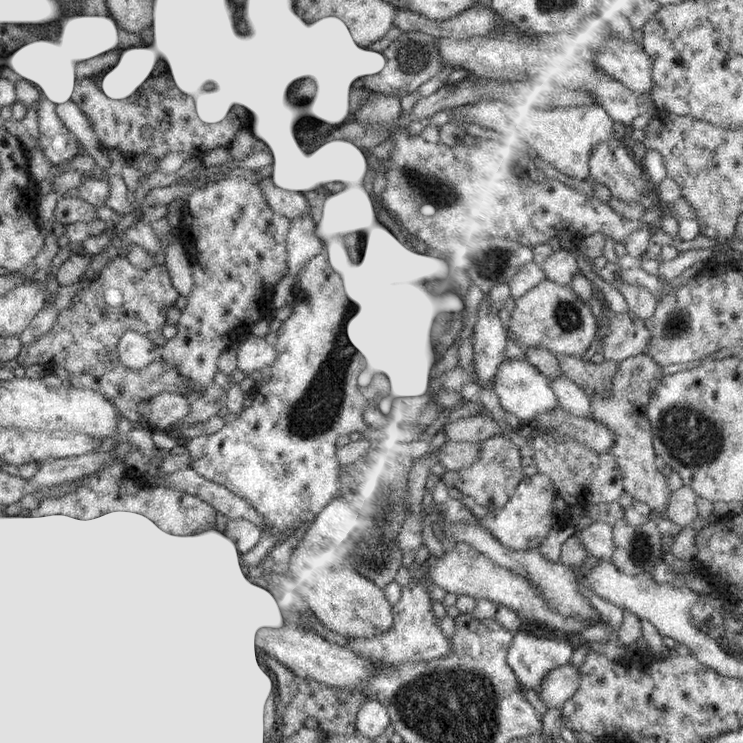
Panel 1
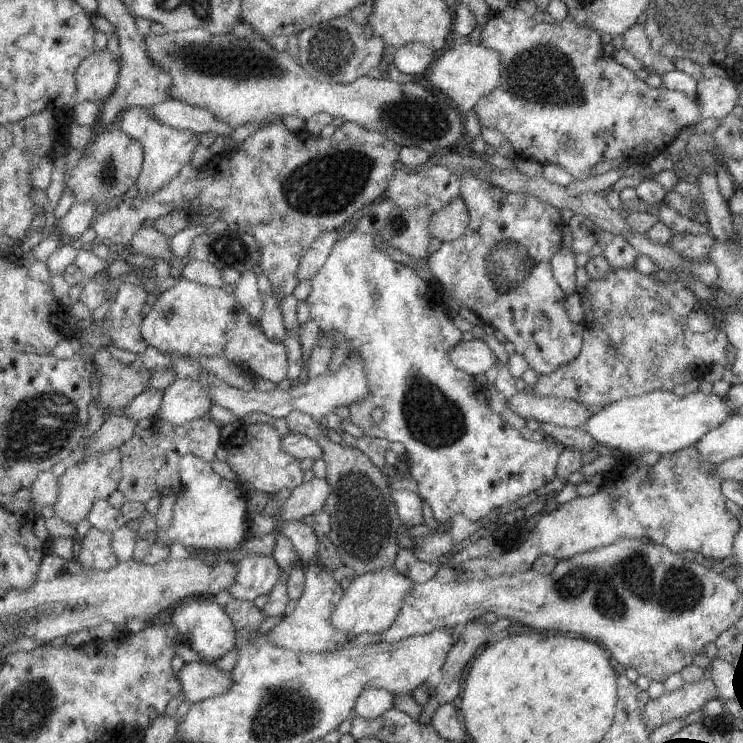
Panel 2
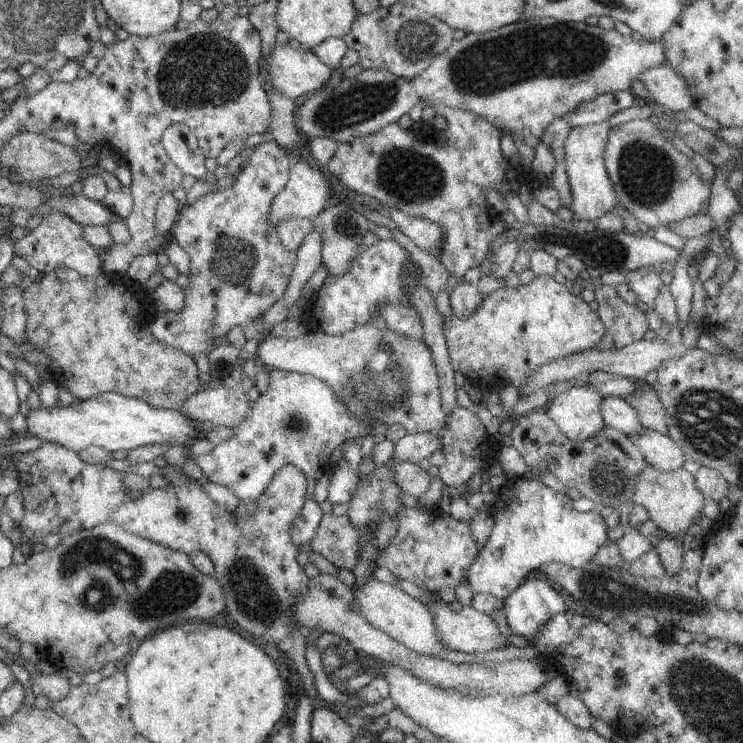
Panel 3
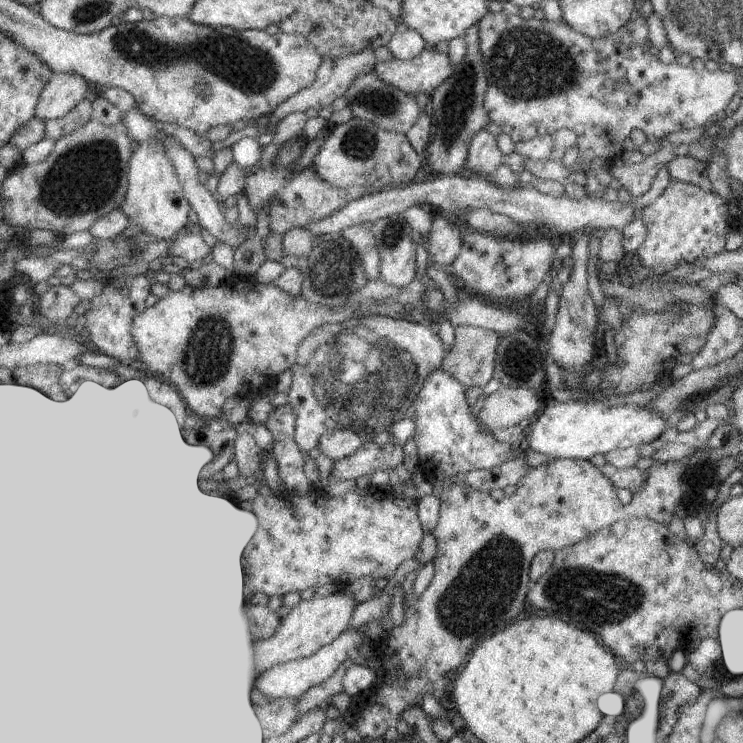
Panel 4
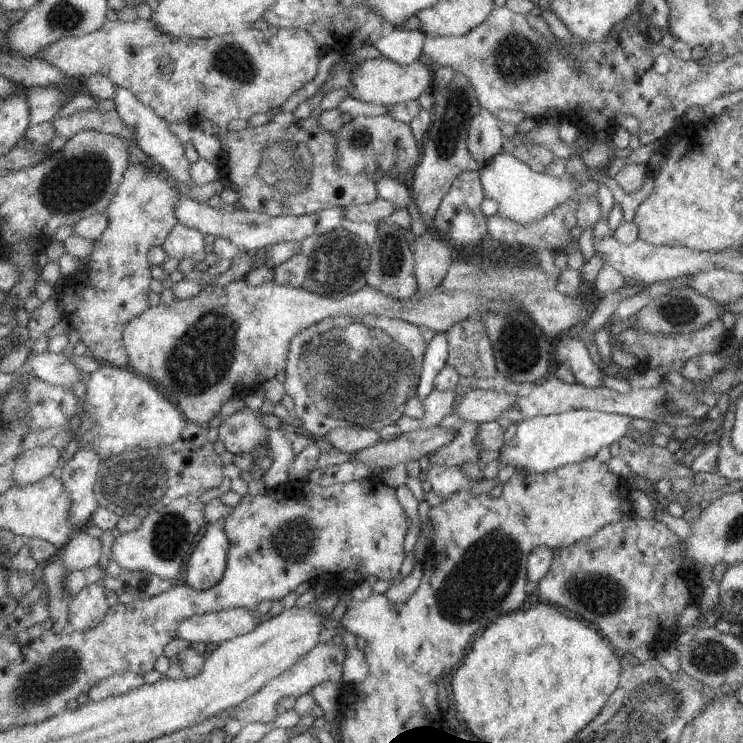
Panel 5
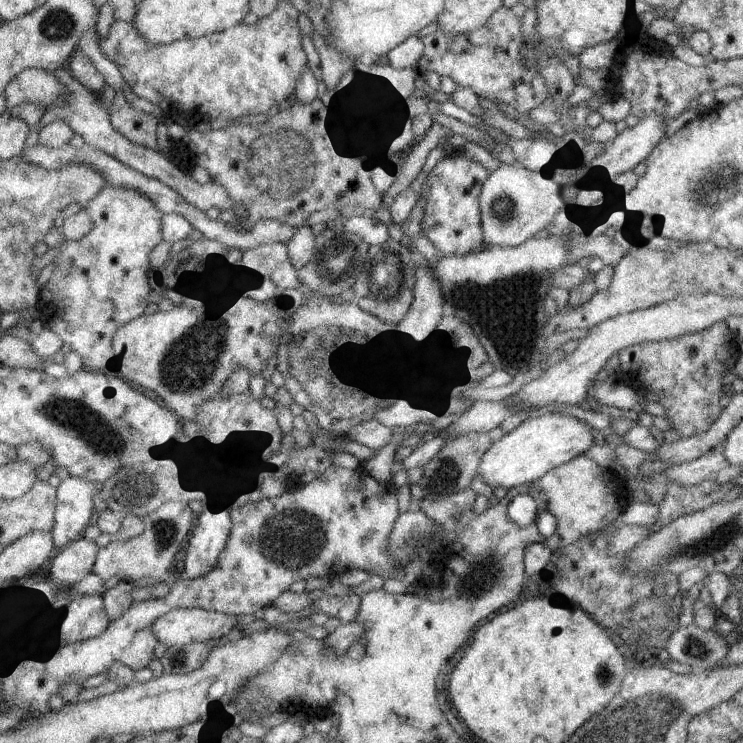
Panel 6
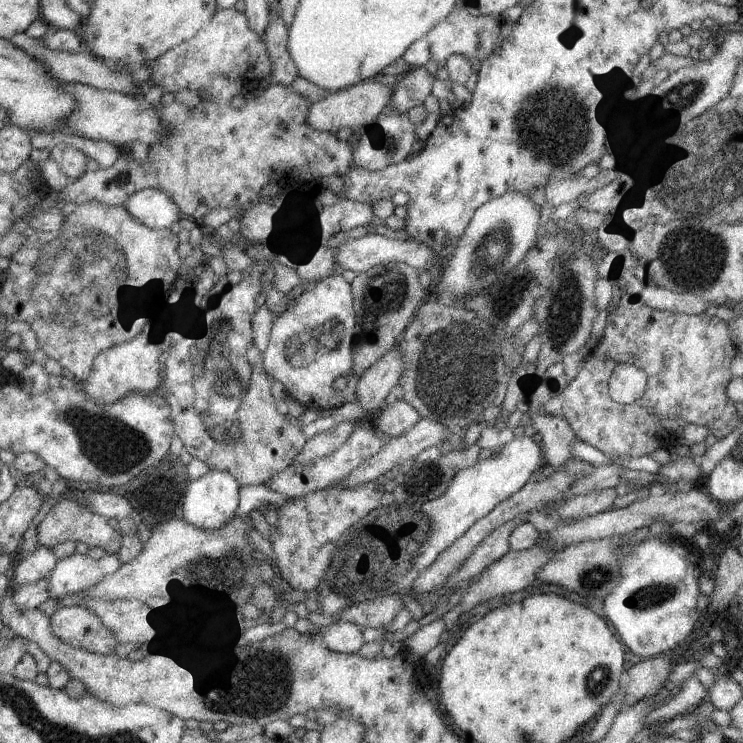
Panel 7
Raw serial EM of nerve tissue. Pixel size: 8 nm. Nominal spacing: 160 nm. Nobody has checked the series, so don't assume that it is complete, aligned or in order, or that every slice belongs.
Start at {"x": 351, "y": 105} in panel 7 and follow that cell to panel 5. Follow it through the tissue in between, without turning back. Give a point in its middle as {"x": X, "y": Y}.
{"x": 379, "y": 81}

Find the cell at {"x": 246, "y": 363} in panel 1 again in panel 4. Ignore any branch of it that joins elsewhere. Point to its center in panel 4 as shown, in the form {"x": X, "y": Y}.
{"x": 362, "y": 375}

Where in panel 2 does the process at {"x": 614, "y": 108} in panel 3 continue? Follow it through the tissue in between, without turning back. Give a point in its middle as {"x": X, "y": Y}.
{"x": 172, "y": 113}

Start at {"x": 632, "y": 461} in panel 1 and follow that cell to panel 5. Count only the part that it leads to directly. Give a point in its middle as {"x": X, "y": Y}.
{"x": 42, "y": 510}

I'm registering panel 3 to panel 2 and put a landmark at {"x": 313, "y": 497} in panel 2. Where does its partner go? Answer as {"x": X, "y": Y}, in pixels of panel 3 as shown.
{"x": 429, "y": 497}

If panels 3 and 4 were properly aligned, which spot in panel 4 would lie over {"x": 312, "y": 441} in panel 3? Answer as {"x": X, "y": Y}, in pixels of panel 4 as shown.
{"x": 430, "y": 441}

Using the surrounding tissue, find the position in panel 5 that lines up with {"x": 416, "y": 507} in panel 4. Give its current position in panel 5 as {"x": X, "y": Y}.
{"x": 416, "y": 507}

